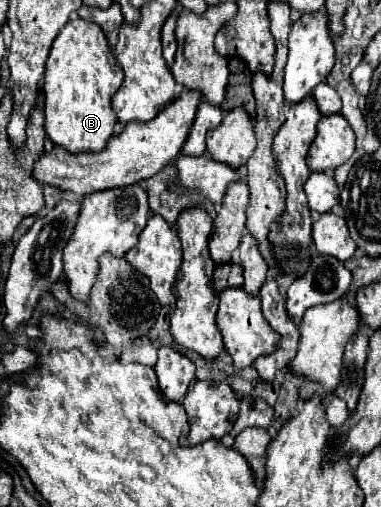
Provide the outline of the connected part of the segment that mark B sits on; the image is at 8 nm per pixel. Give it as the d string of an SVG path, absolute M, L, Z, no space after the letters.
M83 18L69 20L55 38L47 58L47 72L43 80L47 136L57 146L63 146L73 154L103 150L117 122L111 102L121 84L123 70L117 64L101 26Z

